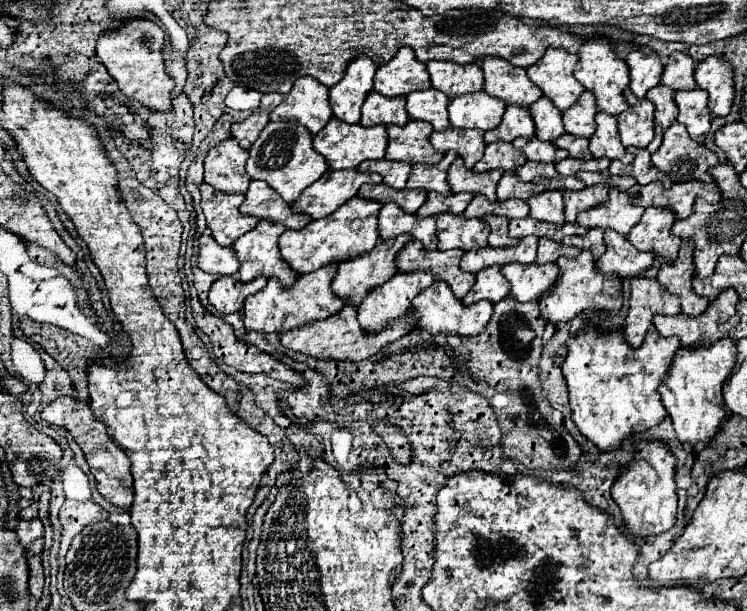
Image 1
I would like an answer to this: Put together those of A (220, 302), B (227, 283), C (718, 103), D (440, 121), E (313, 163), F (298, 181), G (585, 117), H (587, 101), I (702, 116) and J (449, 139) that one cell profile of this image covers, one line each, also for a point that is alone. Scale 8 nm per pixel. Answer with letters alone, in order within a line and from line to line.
A B
C
D
E F
G H
I
J

